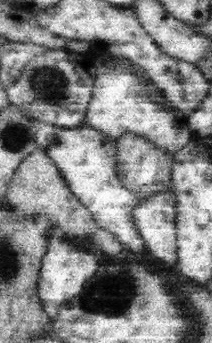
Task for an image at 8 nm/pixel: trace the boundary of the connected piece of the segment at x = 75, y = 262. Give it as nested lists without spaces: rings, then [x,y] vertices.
[[[53,234],[49,237],[46,253],[41,259],[41,264],[35,279],[35,294],[39,298],[41,308],[49,309],[54,303],[67,302],[75,298],[83,289],[84,283],[97,271],[98,259],[96,255],[74,247],[59,239]]]

